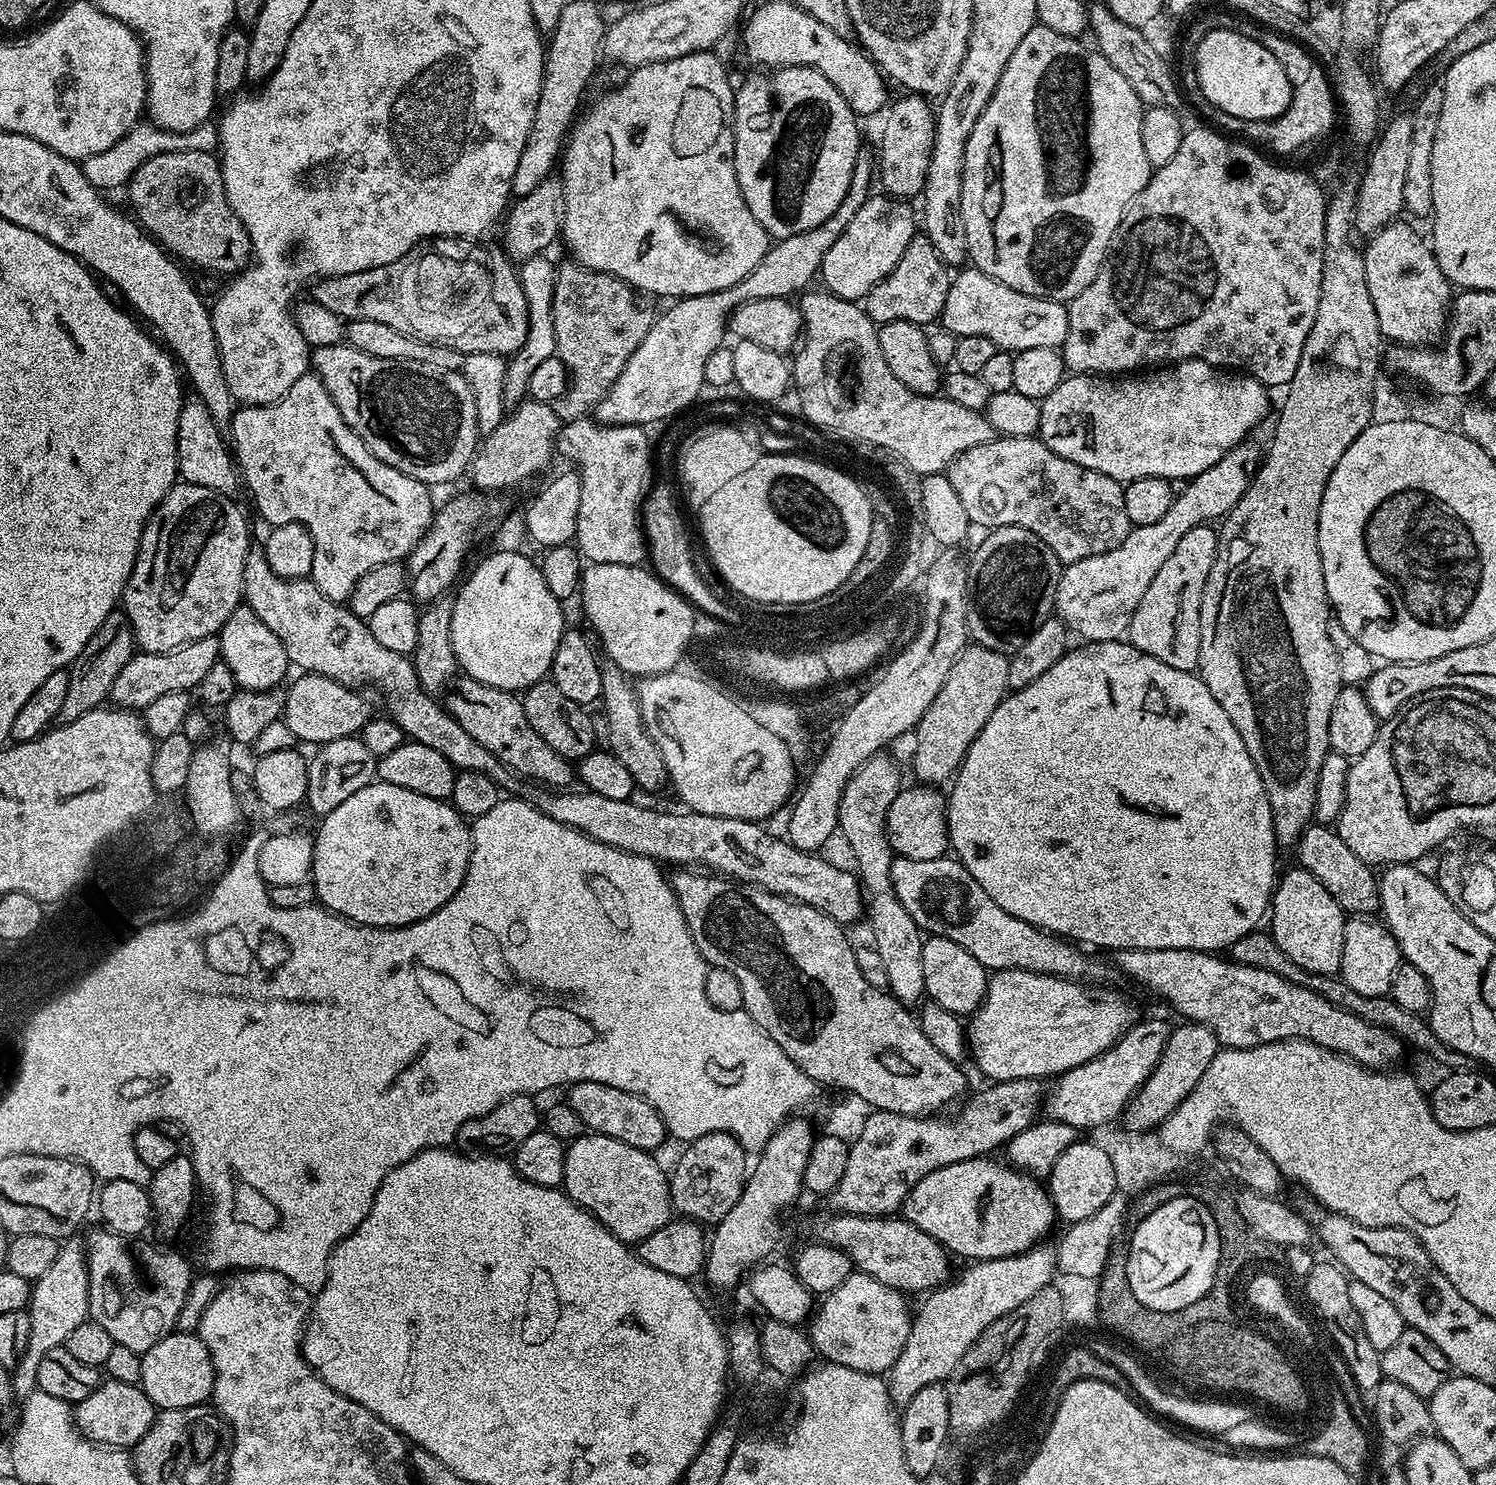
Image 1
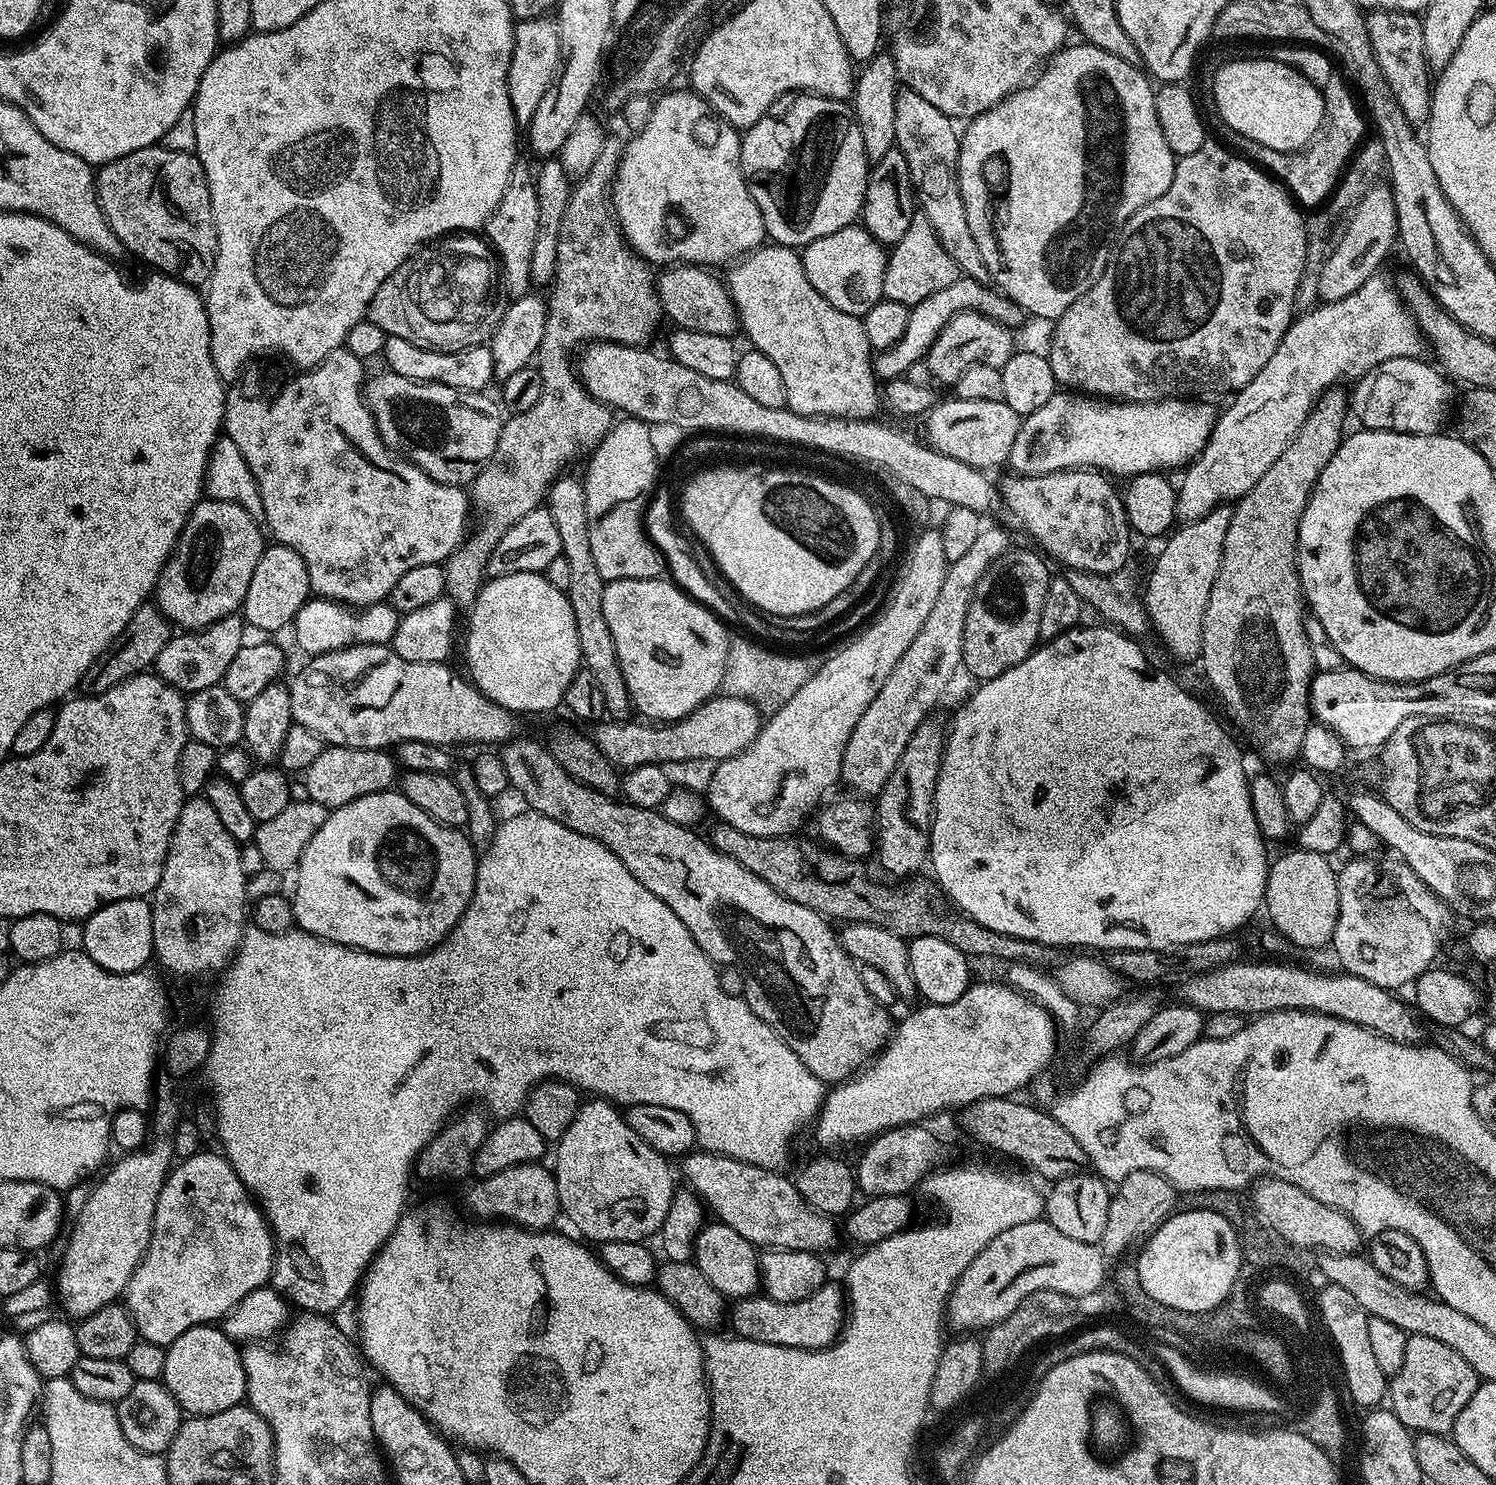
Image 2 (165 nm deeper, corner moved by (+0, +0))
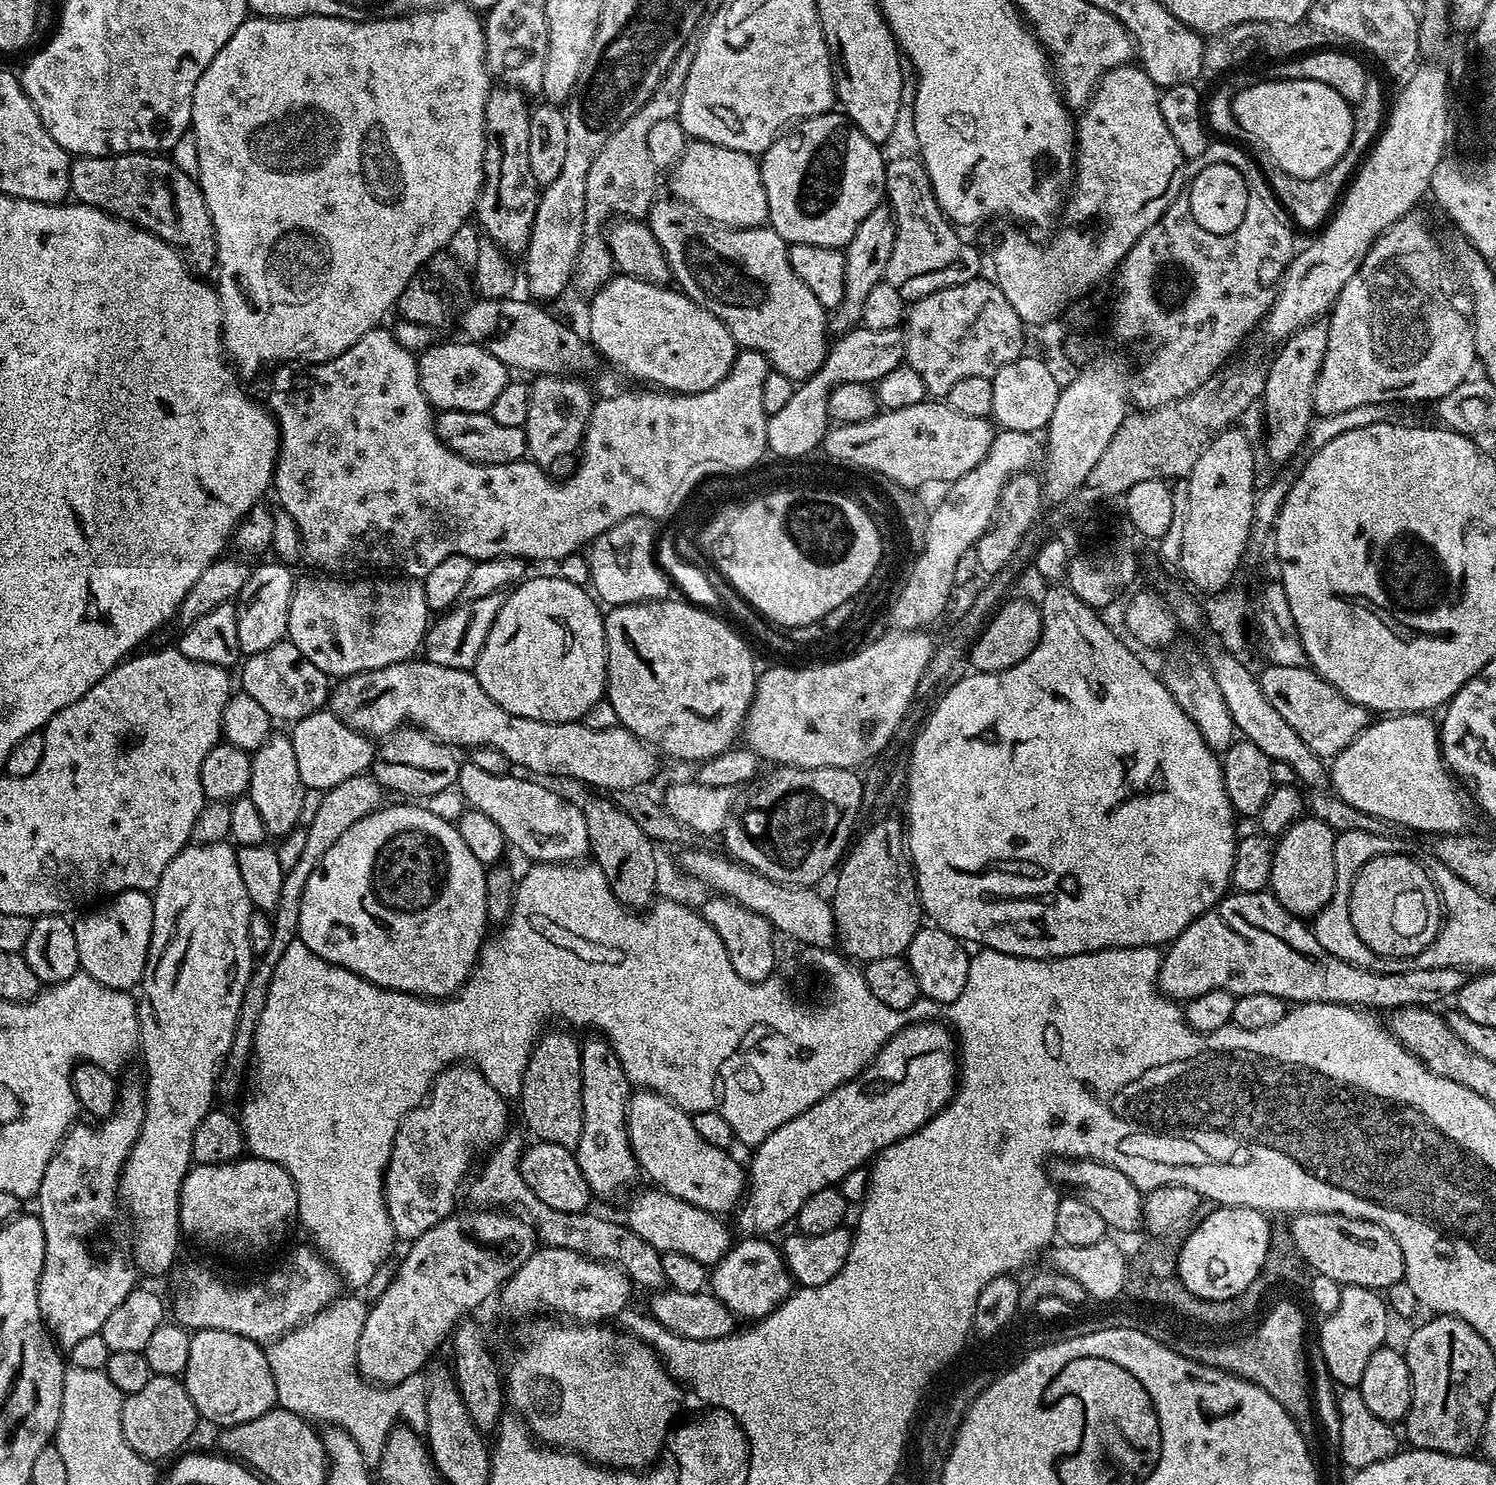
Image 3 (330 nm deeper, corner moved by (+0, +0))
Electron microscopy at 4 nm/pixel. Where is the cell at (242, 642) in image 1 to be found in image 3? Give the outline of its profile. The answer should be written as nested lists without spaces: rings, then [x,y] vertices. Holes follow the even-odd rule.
[[[291,735],[269,736],[261,748],[251,753],[251,757],[250,786],[246,794],[252,799],[254,806],[258,806],[258,814],[262,814],[262,822],[269,837],[283,838],[301,823],[306,791],[302,778],[298,778],[298,762],[294,759]]]

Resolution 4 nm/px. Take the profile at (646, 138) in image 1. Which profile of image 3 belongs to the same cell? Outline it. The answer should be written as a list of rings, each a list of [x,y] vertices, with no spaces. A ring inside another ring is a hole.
[[[692,140],[670,175],[671,195],[695,215],[710,218],[711,223],[725,228],[763,228],[768,224],[766,186],[762,186],[757,157],[749,152]]]

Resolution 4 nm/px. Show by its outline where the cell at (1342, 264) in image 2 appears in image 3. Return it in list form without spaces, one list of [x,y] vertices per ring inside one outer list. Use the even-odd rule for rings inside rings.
[[[1321,318],[1300,328],[1279,345],[1280,348],[1267,365],[1268,377],[1262,397],[1264,416],[1268,419],[1268,433],[1264,436],[1264,452],[1274,465],[1283,466],[1305,447],[1308,428],[1314,417],[1314,394],[1316,383],[1326,358],[1328,345],[1328,320]]]

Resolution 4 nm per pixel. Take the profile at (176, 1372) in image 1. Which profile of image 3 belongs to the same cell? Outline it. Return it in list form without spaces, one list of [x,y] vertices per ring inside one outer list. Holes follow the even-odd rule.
[[[195,1329],[190,1335],[190,1356],[182,1374],[184,1389],[190,1394],[197,1413],[221,1429],[242,1422],[254,1422],[277,1407],[274,1374],[270,1374],[268,1355],[256,1341],[226,1330]]]

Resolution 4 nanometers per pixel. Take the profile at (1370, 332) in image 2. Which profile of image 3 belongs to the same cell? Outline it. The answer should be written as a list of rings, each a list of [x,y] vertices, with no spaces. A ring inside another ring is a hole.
[[[1409,214],[1398,221],[1397,224],[1391,224],[1376,239],[1376,243],[1365,254],[1362,266],[1358,266],[1354,278],[1350,278],[1350,282],[1346,282],[1346,286],[1342,286],[1340,297],[1332,305],[1330,319],[1328,320],[1326,358],[1322,362],[1322,370],[1316,383],[1316,393],[1314,394],[1312,407],[1319,415],[1324,416],[1340,414],[1343,411],[1350,410],[1351,407],[1366,406],[1368,403],[1387,405],[1391,402],[1390,400],[1431,400],[1431,402],[1437,402],[1460,383],[1469,379],[1473,375],[1472,367],[1475,369],[1477,364],[1474,334],[1469,317],[1465,313],[1463,316],[1452,305],[1452,300],[1444,293],[1444,284],[1440,281],[1440,244],[1432,237],[1431,230],[1416,217],[1416,214]]]

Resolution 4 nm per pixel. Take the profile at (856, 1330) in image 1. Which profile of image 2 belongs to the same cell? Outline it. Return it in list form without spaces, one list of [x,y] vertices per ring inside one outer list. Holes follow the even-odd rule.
[[[833,1282],[824,1283],[814,1290],[810,1298],[798,1302],[778,1302],[763,1294],[746,1296],[735,1301],[730,1308],[731,1331],[741,1340],[753,1340],[774,1346],[787,1348],[805,1348],[816,1350],[828,1348],[840,1338],[846,1323],[846,1292]],[[736,1331],[736,1332],[735,1332]]]

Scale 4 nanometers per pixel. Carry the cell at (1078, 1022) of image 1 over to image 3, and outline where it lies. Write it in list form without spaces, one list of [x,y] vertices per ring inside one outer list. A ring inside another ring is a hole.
[[[909,1023],[880,1047],[880,1053],[856,1079],[838,1086],[826,1094],[826,1098],[814,1102],[810,1110],[790,1118],[790,1122],[778,1126],[778,1130],[755,1145],[752,1165],[749,1163],[746,1168],[744,1198],[735,1213],[736,1224],[745,1237],[764,1238],[772,1234],[768,1232],[778,1231],[783,1224],[791,1225],[810,1194],[839,1185],[851,1171],[864,1168],[883,1148],[917,1132],[951,1102],[958,1083],[958,1045],[953,1033],[941,1024]]]

